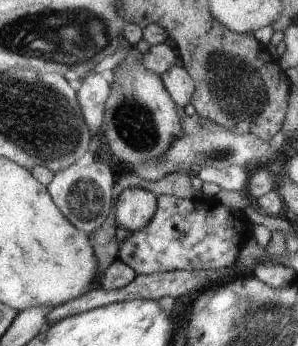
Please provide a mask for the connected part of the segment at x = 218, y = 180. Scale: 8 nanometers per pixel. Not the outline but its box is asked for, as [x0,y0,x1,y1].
[197,165,252,192]

